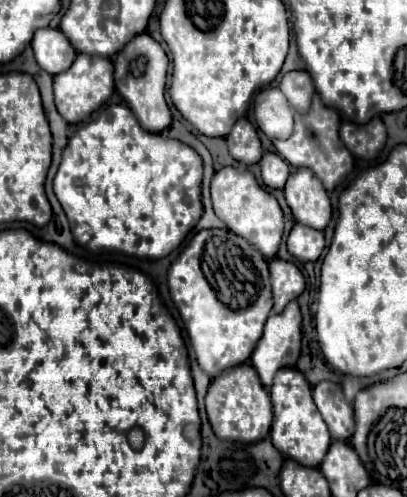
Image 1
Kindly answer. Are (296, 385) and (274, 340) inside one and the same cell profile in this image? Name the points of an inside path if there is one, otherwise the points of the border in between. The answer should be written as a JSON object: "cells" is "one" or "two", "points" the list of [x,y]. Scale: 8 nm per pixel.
{"cells":"two","points":[[268,389],[269,387],[272,387],[273,379],[275,379],[276,372],[279,372],[280,368],[296,367]]}

